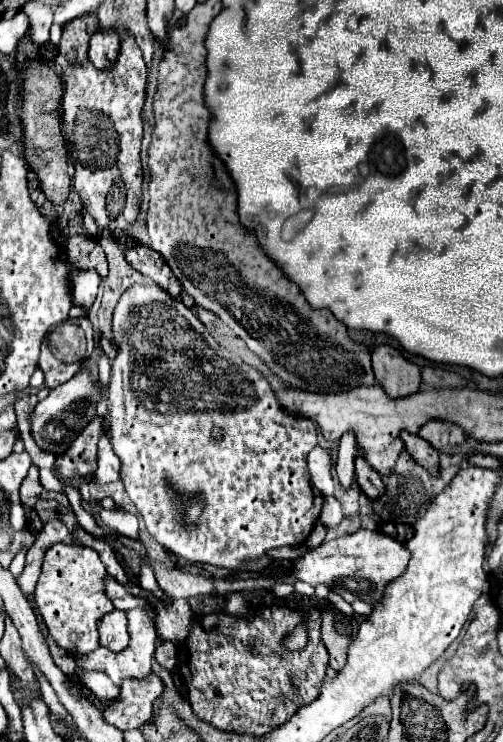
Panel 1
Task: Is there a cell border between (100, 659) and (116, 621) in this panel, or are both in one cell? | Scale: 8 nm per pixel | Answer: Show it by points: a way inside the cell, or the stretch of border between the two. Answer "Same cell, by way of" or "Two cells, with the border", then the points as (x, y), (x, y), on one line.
Two cells, with the border (100, 647), (108, 648), (113, 652), (120, 652), (130, 644), (131, 634), (128, 631), (126, 612)

